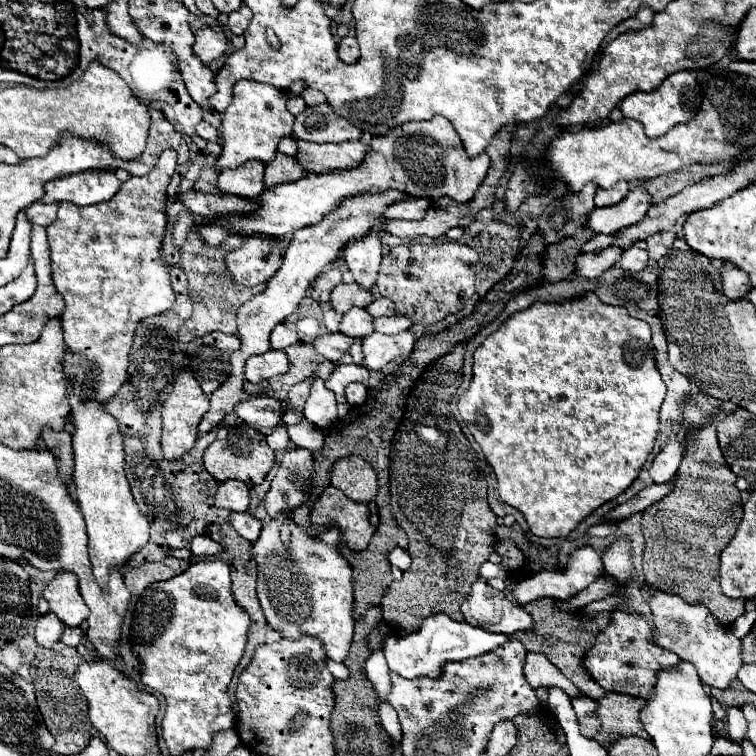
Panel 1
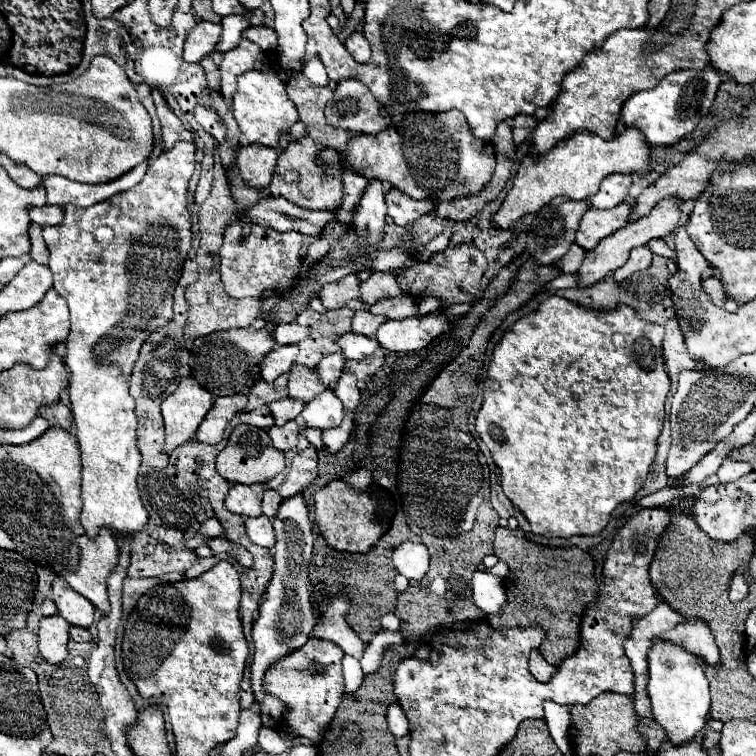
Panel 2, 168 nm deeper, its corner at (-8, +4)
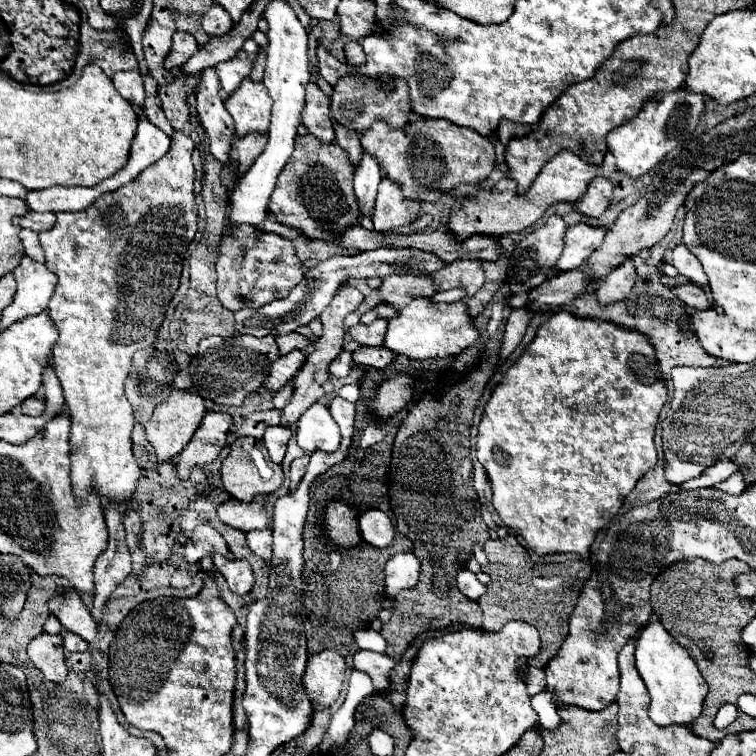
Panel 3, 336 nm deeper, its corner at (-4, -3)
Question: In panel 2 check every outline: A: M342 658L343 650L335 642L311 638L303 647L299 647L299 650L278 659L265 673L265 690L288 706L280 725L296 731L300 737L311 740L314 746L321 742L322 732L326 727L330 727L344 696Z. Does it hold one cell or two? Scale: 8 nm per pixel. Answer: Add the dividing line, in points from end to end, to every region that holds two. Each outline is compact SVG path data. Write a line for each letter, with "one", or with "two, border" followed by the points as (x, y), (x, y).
A: one

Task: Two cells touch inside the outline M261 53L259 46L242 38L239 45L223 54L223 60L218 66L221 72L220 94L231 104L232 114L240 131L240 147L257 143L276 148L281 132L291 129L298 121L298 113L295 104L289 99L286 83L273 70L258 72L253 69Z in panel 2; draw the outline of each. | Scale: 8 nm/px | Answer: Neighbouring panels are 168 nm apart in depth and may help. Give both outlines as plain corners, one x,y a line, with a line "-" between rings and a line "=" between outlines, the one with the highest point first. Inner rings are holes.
242,38
239,45
223,54
223,60
218,66
221,72
220,94
228,104
232,103
237,91
239,75
253,70
253,65
261,53
259,46
=
253,69
240,74
231,109
240,131
240,147
257,143
276,148
281,132
291,129
298,121
298,113
295,104
289,99
286,83
282,82
273,70
258,72

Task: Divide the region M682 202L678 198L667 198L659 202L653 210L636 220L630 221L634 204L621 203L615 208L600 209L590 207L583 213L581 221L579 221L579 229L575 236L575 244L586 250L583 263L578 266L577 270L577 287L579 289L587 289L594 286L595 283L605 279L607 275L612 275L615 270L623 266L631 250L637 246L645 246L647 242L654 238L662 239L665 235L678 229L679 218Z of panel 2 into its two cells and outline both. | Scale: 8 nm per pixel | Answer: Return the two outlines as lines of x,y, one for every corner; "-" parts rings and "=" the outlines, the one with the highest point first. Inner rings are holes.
667,198
664,201
659,202
653,210
644,216
636,220
629,221
628,224
623,226
623,229
617,230
611,236
603,238
599,241
599,245
595,246
594,250
588,250
585,253
583,263
578,266
577,270
577,287
579,289
587,289
594,286
595,283
605,279
607,275
612,275
615,270
618,270
620,266
623,266
631,250
637,248
637,246
645,246
647,242
654,238
662,239
665,235
678,229
679,218
682,216
681,212
682,202
678,198
=
621,203
615,208
600,209
590,207
579,221
575,244
583,250
594,250
603,238
611,236
629,223
634,204

